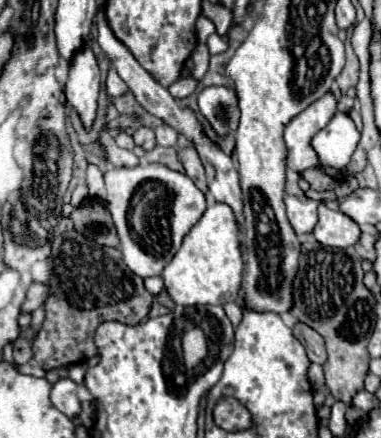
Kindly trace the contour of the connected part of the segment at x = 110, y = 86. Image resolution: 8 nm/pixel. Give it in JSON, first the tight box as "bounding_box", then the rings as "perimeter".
{"bounding_box":[107,67,129,97],"perimeter":[[[111,67],[109,69],[109,75],[107,75],[107,93],[111,95],[111,97],[119,97],[119,95],[125,95],[129,91],[129,87],[127,87],[127,83],[119,77],[119,73]]]}

